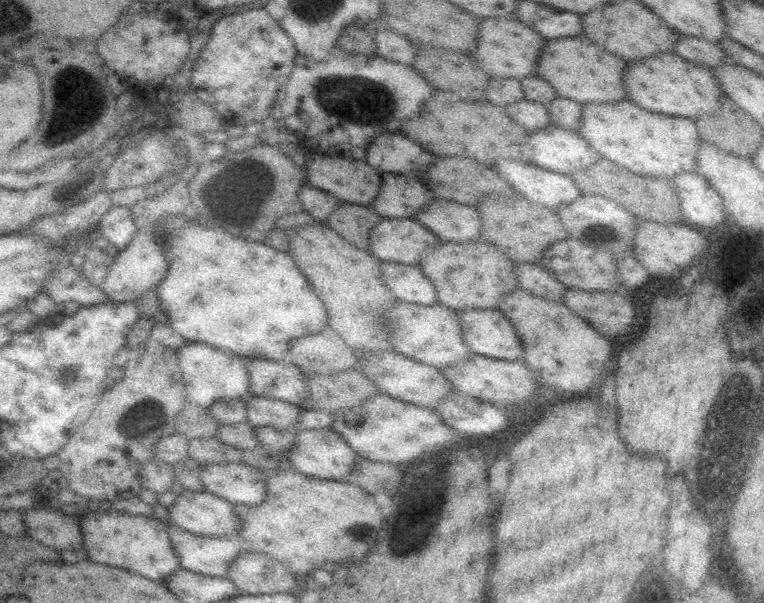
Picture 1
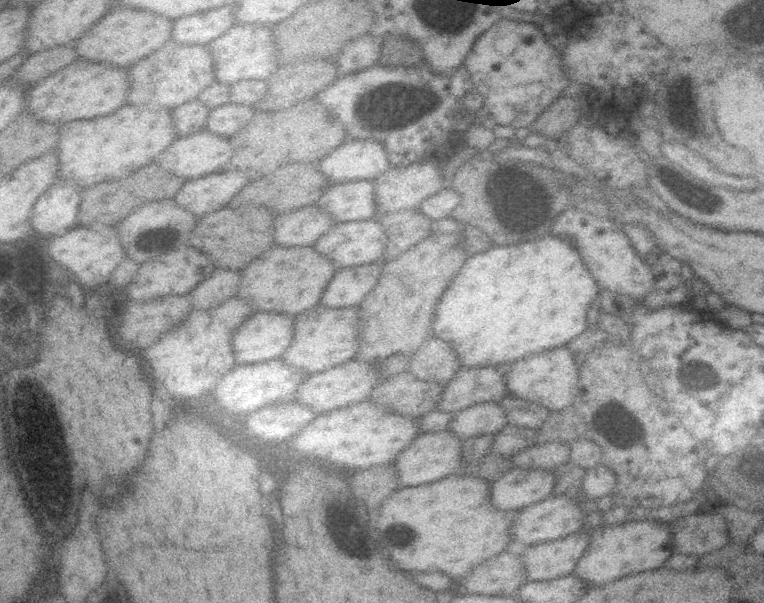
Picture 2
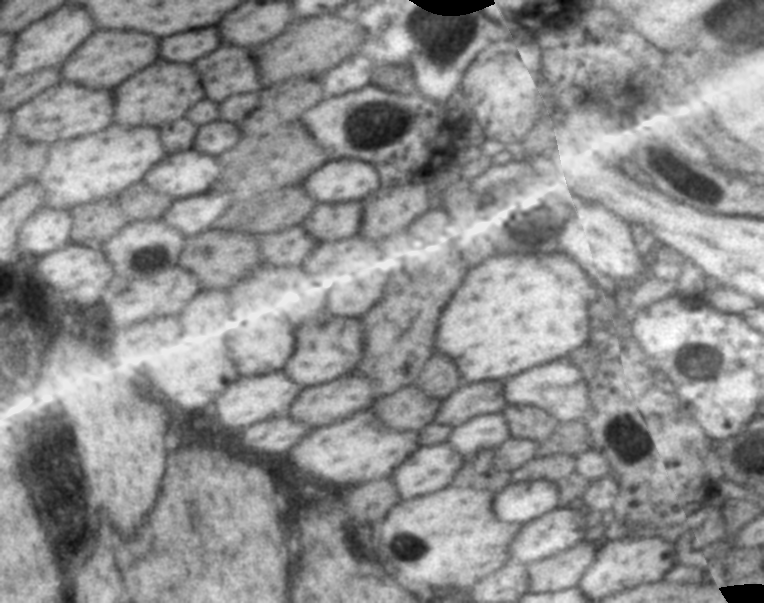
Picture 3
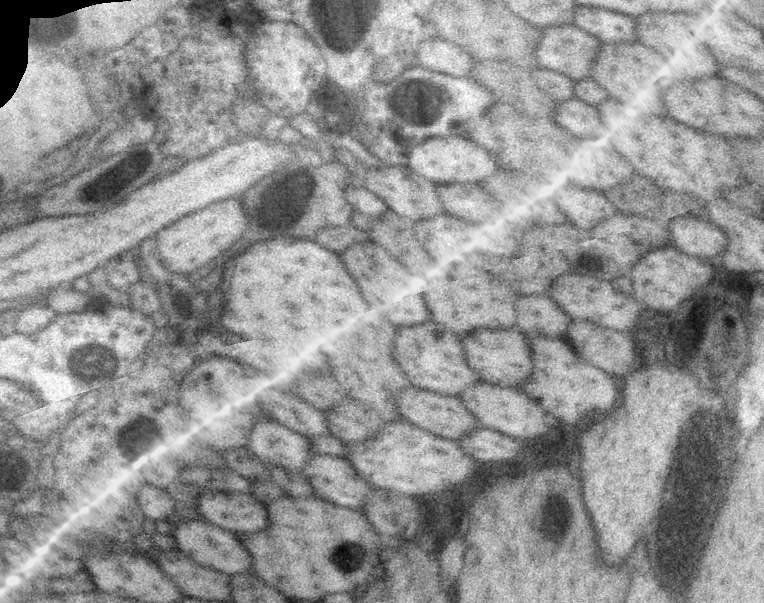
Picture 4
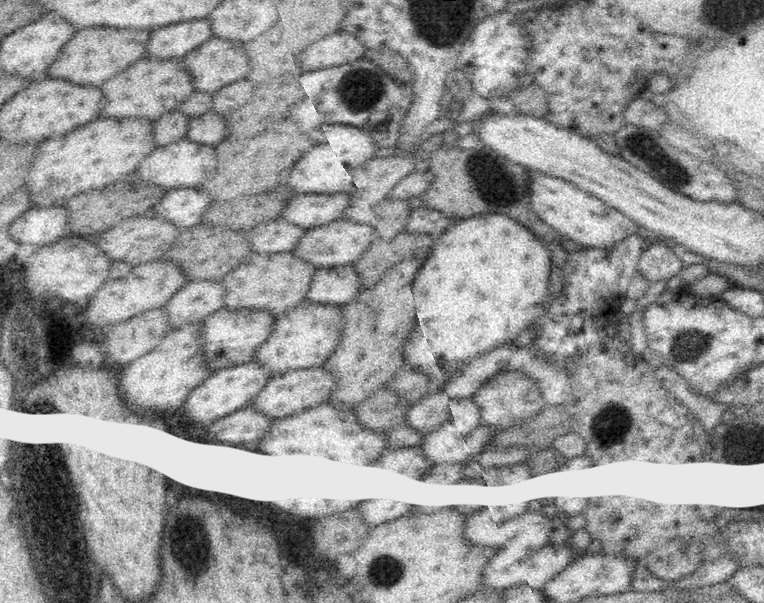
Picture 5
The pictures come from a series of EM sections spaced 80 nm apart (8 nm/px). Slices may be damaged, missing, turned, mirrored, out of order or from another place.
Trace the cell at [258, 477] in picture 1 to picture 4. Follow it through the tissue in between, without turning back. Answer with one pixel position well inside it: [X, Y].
[240, 513]

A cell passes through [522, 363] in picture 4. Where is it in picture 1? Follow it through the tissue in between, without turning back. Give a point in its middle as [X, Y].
[489, 333]

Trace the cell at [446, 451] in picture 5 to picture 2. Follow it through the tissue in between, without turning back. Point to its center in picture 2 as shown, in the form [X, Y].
[488, 419]

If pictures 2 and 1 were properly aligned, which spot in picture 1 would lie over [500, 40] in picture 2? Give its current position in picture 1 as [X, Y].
[263, 40]

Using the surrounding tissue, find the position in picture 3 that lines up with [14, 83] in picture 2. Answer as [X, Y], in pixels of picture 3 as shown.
[11, 96]

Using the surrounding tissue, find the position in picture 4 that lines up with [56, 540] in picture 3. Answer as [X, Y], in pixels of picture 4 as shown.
[694, 545]

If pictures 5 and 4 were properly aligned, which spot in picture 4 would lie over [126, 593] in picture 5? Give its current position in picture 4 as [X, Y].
[616, 574]

